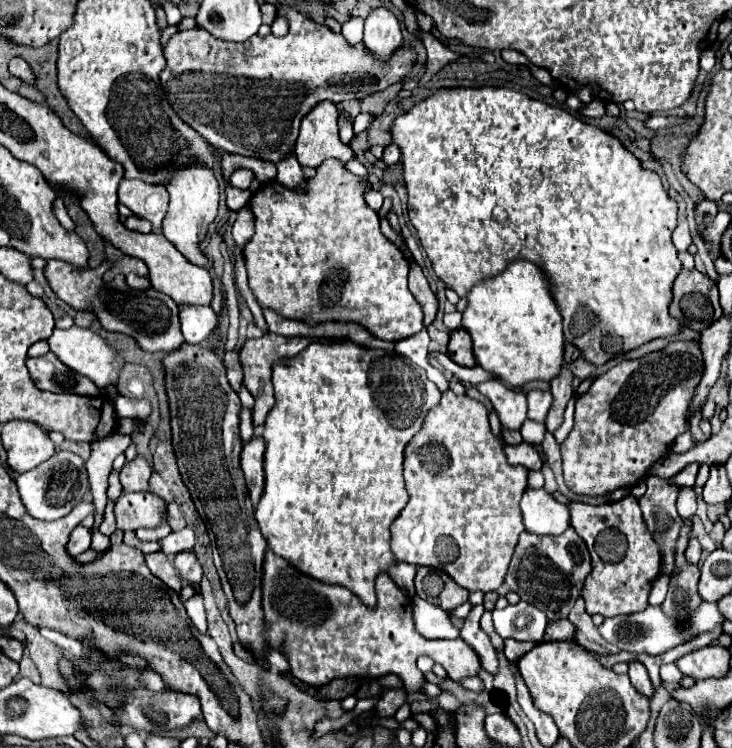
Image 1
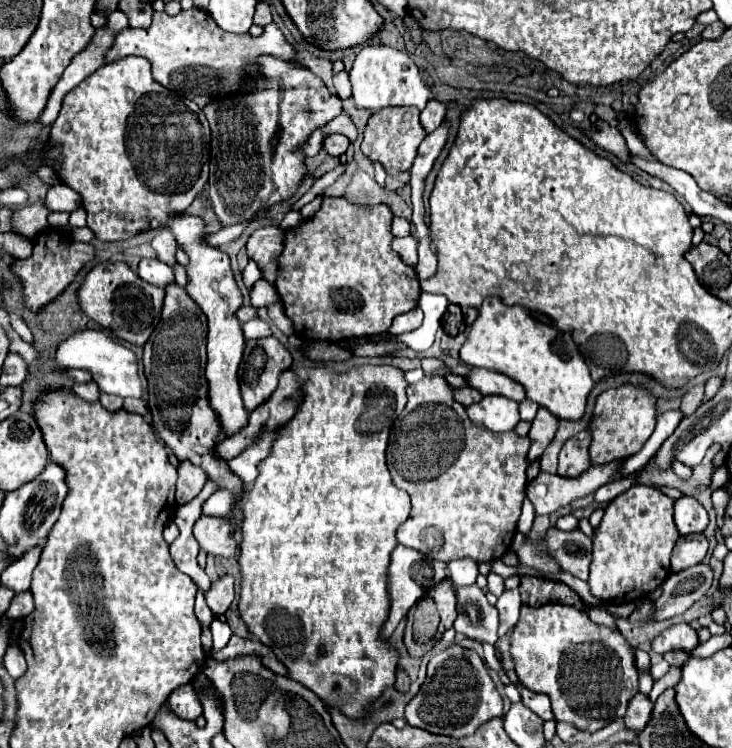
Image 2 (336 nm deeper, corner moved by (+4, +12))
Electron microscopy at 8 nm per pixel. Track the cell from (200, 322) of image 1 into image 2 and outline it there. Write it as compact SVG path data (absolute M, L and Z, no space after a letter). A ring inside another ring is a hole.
M143 258L139 262L137 274L139 274L139 278L147 280L149 284L155 284L155 286L161 286L161 288L175 282L173 270L167 264L163 264L161 260L157 260L157 258Z

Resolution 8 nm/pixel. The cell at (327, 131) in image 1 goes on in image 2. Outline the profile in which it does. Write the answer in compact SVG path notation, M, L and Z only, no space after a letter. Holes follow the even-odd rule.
M333 134L333 136L327 136L325 138L325 144L323 144L323 150L329 154L329 156L343 156L349 148L349 140L341 134Z

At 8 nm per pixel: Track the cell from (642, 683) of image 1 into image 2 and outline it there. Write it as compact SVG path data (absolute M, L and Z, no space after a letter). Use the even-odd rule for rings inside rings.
M641 692L631 700L631 704L627 706L627 714L625 714L625 726L629 730L635 730L635 732L641 732L649 718L651 718L651 710L653 710L653 704L649 702L647 696L643 696Z

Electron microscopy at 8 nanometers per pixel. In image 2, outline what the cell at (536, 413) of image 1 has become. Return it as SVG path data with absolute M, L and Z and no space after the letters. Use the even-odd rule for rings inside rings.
M471 368L463 378L471 388L479 390L483 396L495 394L495 396L507 396L515 402L525 400L525 390L521 384L489 368Z

